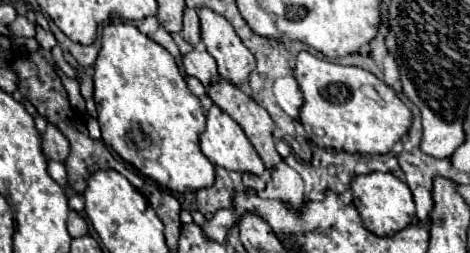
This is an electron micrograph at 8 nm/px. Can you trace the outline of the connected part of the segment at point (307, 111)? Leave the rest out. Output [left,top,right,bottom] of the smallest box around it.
[294,52,412,156]

